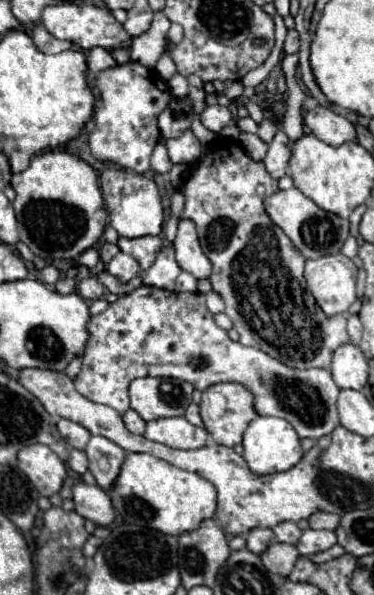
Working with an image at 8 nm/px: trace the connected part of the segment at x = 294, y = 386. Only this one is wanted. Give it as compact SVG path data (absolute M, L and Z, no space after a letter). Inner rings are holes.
M141 285L133 293L119 297L115 303L109 305L109 309L101 315L91 317L89 321L89 341L83 353L83 365L75 379L75 389L87 397L93 403L103 403L113 409L117 409L119 415L123 415L130 408L129 383L137 377L173 377L189 381L195 389L205 391L209 385L233 381L243 383L249 387L255 395L255 409L259 415L273 415L287 419L301 439L321 439L329 435L337 425L337 395L339 387L335 385L331 371L327 369L307 369L307 371L295 371L277 359L271 359L267 353L245 347L237 341L231 341L227 331L217 327L213 321L213 313L205 305L203 293L175 293L175 291L163 291L157 287Z

